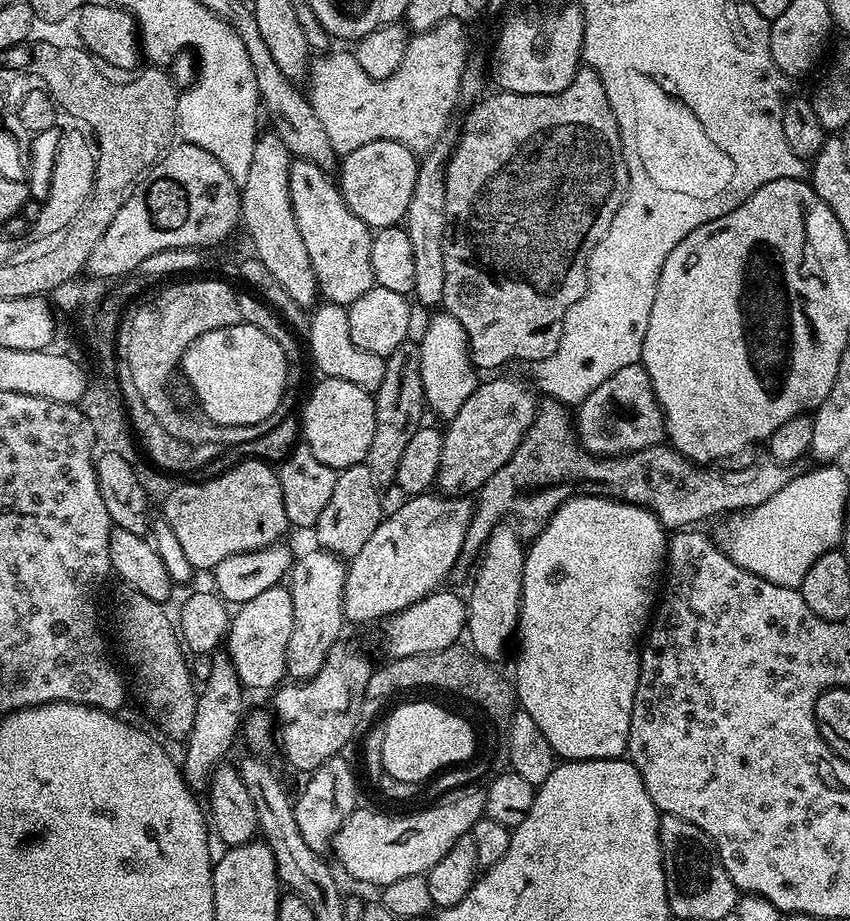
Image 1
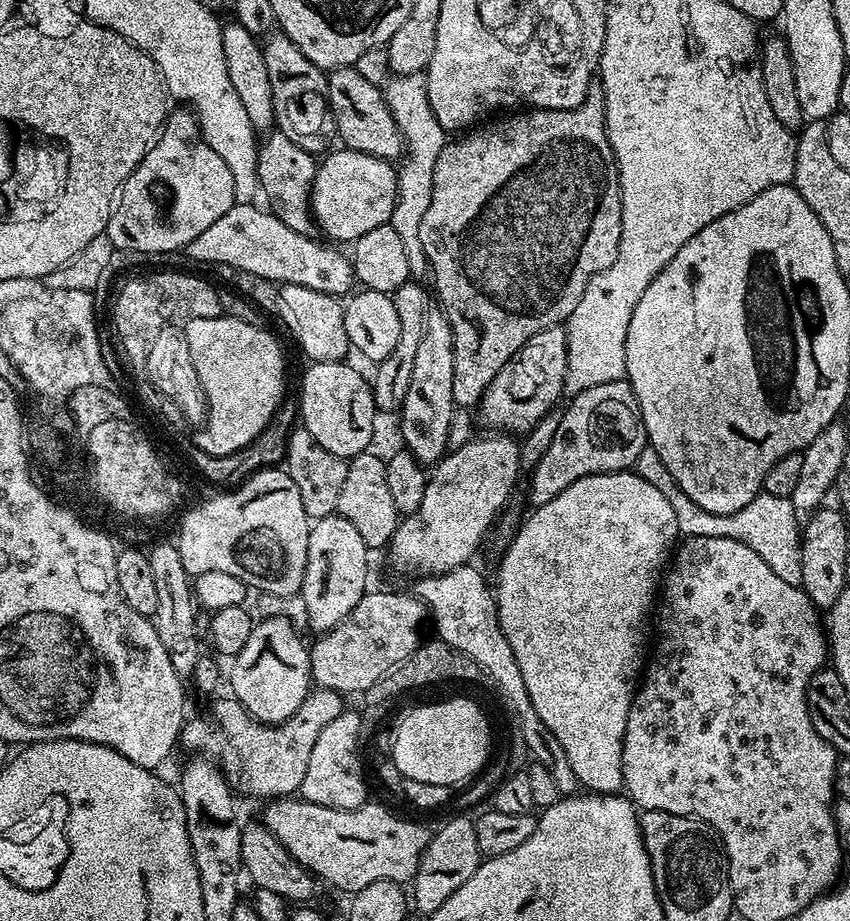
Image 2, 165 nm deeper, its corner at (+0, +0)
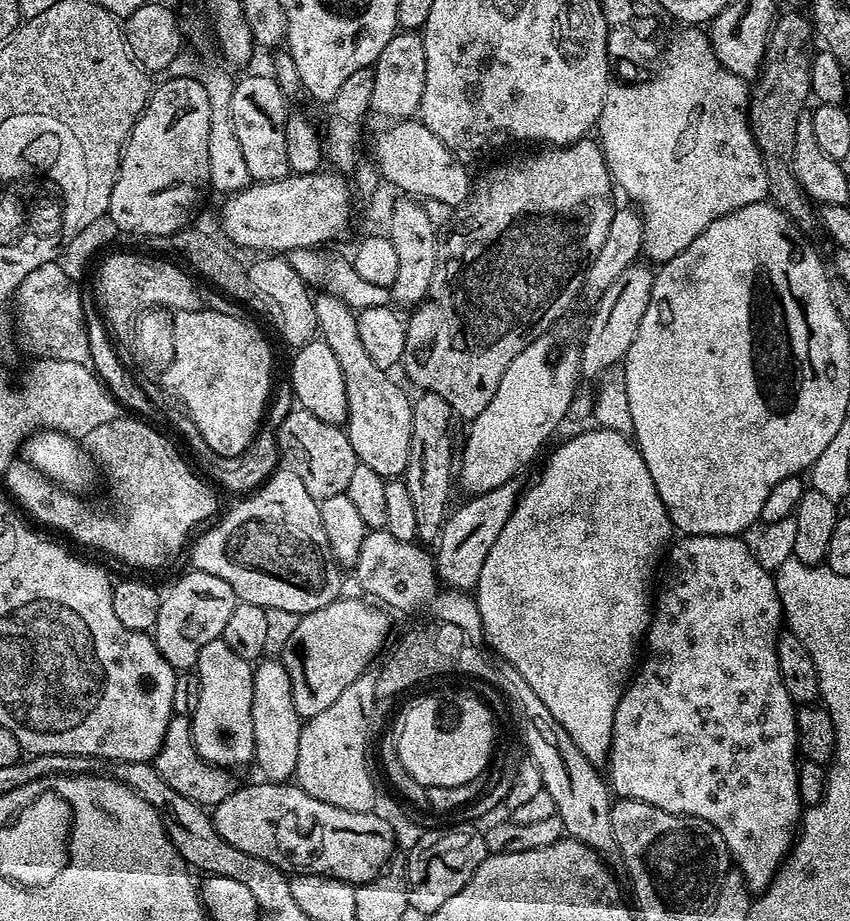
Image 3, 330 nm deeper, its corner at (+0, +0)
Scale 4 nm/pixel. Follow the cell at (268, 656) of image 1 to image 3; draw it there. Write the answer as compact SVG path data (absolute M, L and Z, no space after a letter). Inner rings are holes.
M264 658L252 669L252 681L254 682L254 702L252 703L252 717L254 718L254 757L255 767L260 767L260 772L265 781L273 784L283 784L291 781L296 775L298 766L298 738L302 727L302 718L298 710L294 710L294 698L290 686L290 674L284 669L279 659L268 660Z

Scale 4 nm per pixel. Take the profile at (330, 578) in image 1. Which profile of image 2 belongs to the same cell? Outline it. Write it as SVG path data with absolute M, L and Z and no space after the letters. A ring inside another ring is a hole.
M333 514L315 521L310 530L310 542L306 546L306 574L298 593L304 599L304 612L313 633L329 632L369 591L368 555L370 549L362 542L362 534L351 522L339 514Z

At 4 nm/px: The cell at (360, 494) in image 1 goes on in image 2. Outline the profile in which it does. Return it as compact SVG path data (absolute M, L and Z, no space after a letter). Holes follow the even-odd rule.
M360 452L348 460L346 482L342 482L342 494L338 494L336 507L336 512L358 529L358 534L362 534L362 542L366 542L372 550L383 549L391 544L398 523L398 513L386 483L385 457L375 456L374 452Z

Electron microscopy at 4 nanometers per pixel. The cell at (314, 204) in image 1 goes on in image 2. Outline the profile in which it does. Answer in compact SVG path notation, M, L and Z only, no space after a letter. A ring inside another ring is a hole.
M278 130L269 131L259 141L256 153L260 192L268 199L267 207L279 220L286 222L290 230L298 230L298 234L303 236L312 236L317 231L312 215L312 183L318 167L317 157L302 150L302 146L294 146L294 142L290 142L290 138Z

